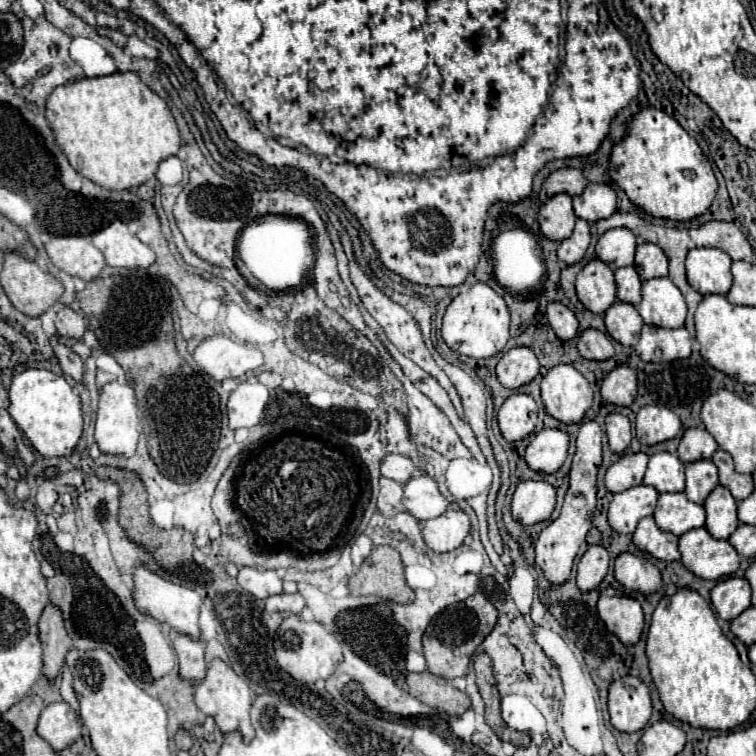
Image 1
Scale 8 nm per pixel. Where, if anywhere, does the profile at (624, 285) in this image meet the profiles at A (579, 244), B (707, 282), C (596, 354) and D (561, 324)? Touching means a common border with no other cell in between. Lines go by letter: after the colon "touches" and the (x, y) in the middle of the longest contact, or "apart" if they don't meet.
A: apart
B: apart
C: apart
D: apart

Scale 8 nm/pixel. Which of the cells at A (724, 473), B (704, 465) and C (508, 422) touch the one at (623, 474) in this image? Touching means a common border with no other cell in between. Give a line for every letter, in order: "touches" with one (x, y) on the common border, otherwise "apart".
A: apart
B: apart
C: apart

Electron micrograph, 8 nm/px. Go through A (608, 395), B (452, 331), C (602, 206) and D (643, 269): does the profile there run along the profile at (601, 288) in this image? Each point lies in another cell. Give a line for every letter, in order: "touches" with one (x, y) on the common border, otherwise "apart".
A: apart
B: apart
C: apart
D: apart

